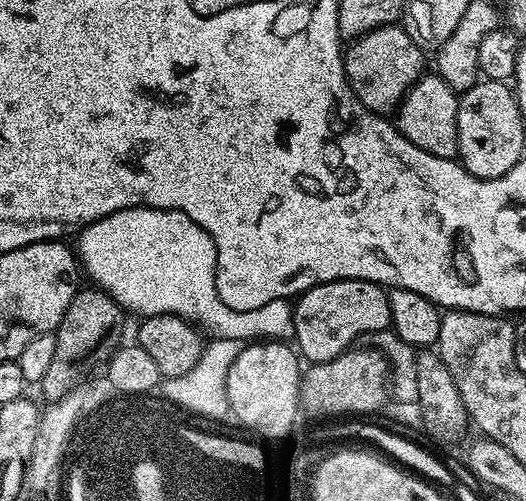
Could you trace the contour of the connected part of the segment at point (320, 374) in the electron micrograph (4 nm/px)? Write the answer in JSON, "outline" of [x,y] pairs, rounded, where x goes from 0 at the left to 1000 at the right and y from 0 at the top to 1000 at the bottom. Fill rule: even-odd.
{"outline":[[[667,693],[646,709],[622,721],[608,721],[587,731],[589,739],[570,752],[570,808],[605,836],[643,836],[652,816],[679,816],[686,828],[711,828],[711,822],[738,796],[738,719],[719,695],[679,697]]]}

